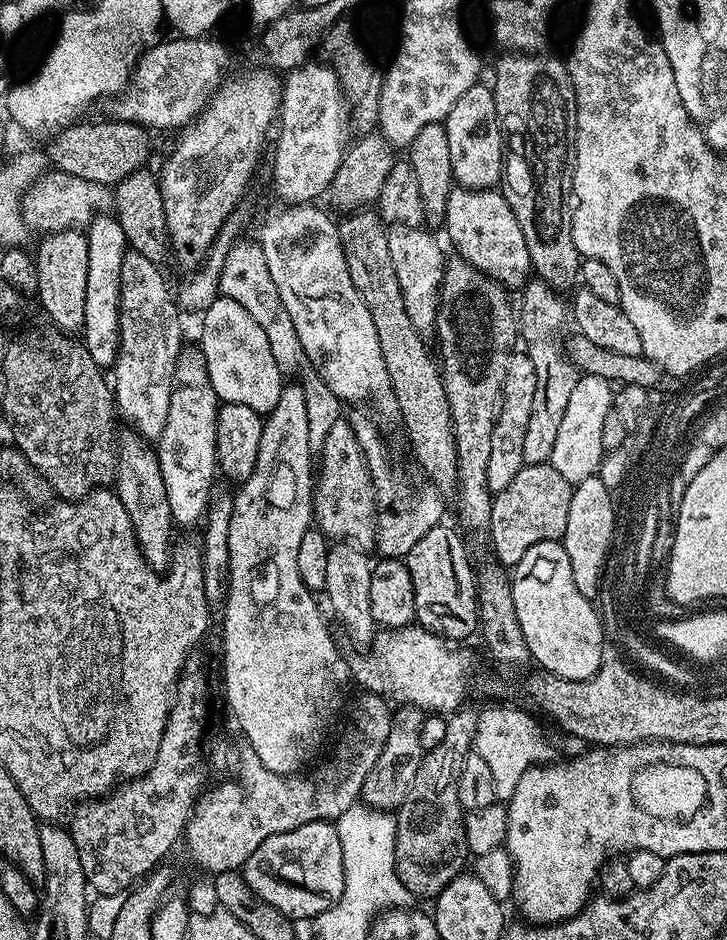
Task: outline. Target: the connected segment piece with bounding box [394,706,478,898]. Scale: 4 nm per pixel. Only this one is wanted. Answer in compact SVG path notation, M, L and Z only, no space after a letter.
M468 706L461 707L446 719L446 735L438 746L427 749L422 758L422 766L418 766L418 778L414 778L414 786L410 786L410 794L406 794L406 802L395 809L396 818L396 849L394 862L396 873L406 886L409 897L428 896L434 898L450 886L450 882L465 871L470 860L468 843L466 842L465 811L462 802L458 802L458 774L462 774L462 762L473 751L473 740L476 732L477 713L471 712Z

